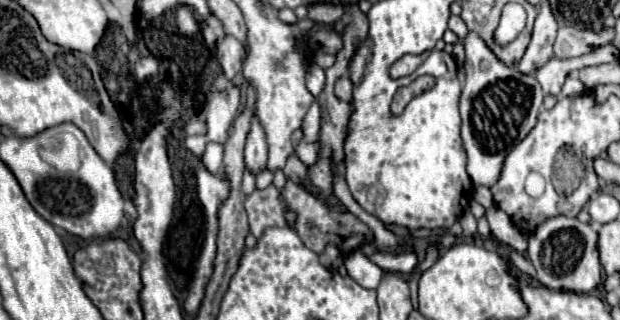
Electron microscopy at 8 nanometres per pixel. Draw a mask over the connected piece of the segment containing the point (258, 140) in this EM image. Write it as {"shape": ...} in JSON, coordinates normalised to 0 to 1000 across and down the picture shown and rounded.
{"shape":[[[408,378],[398,453],[395,453],[395,522],[402,541],[418,547],[427,528],[431,509],[431,447],[427,447],[427,409],[418,391],[418,378]]]}

